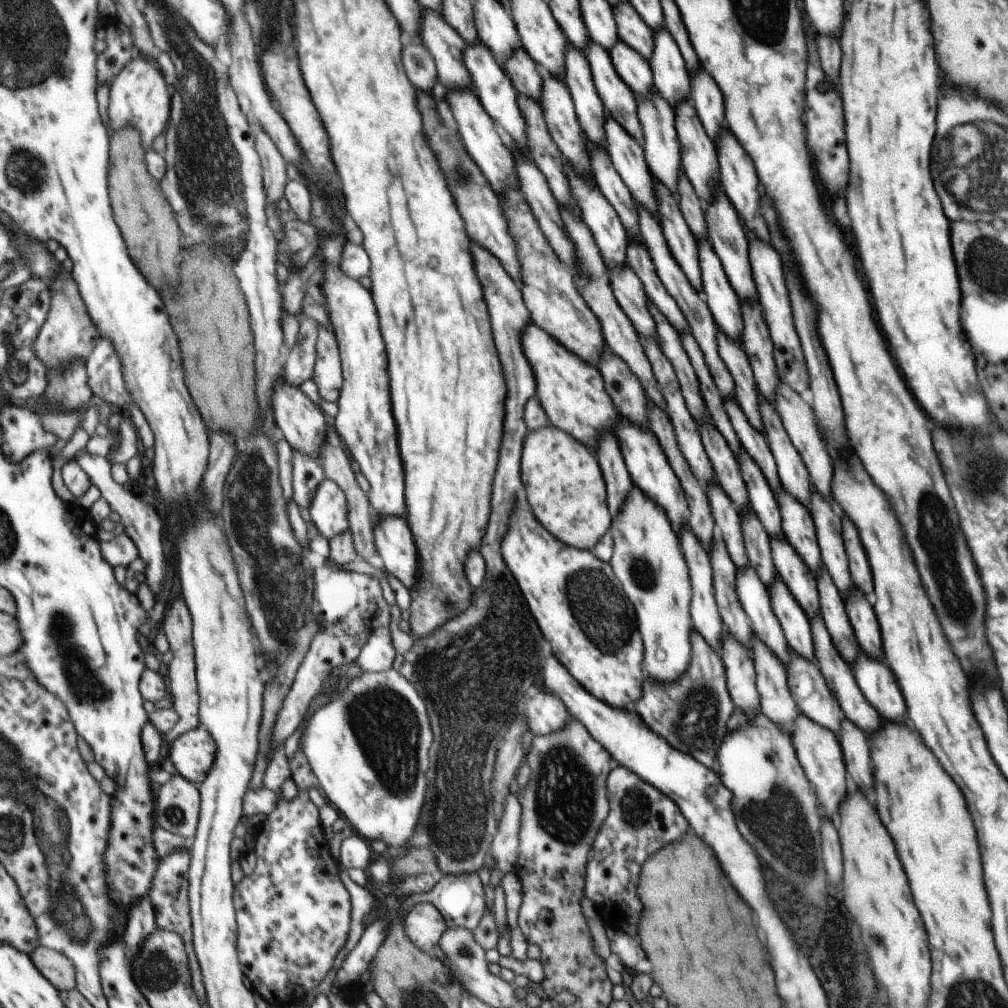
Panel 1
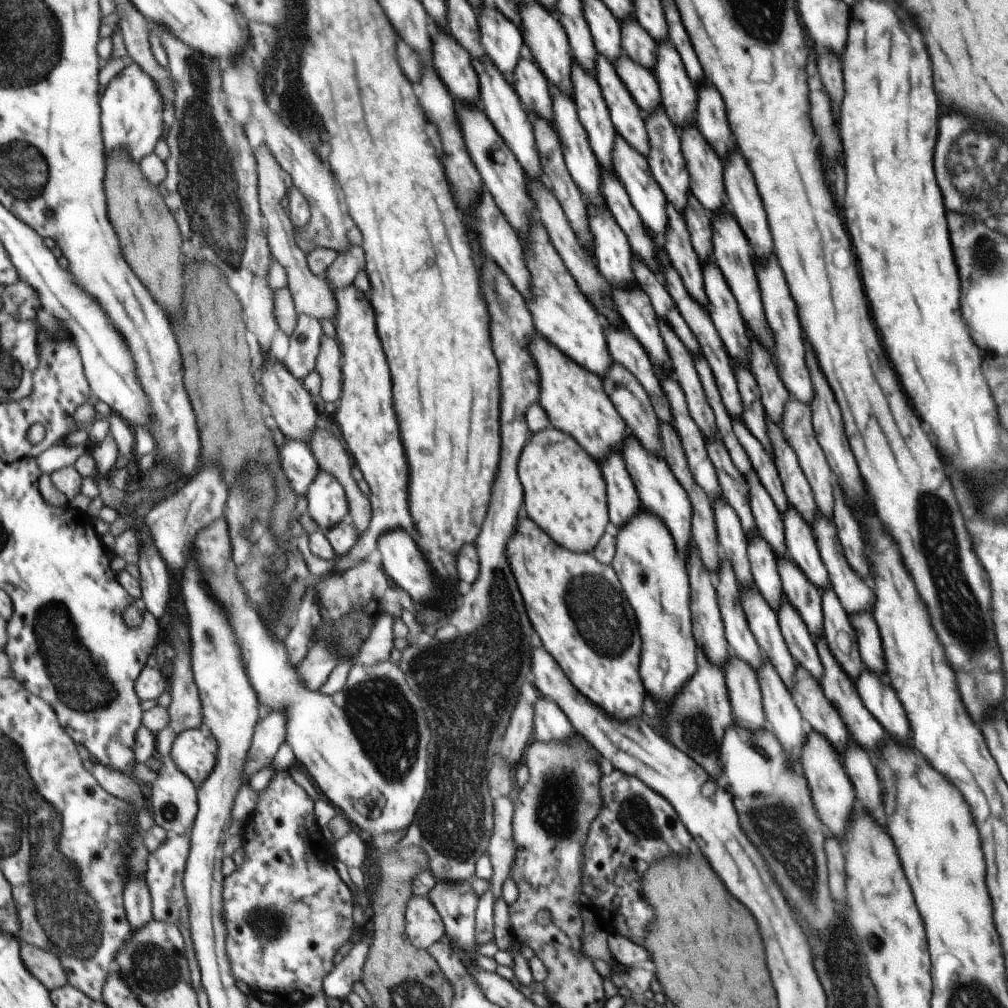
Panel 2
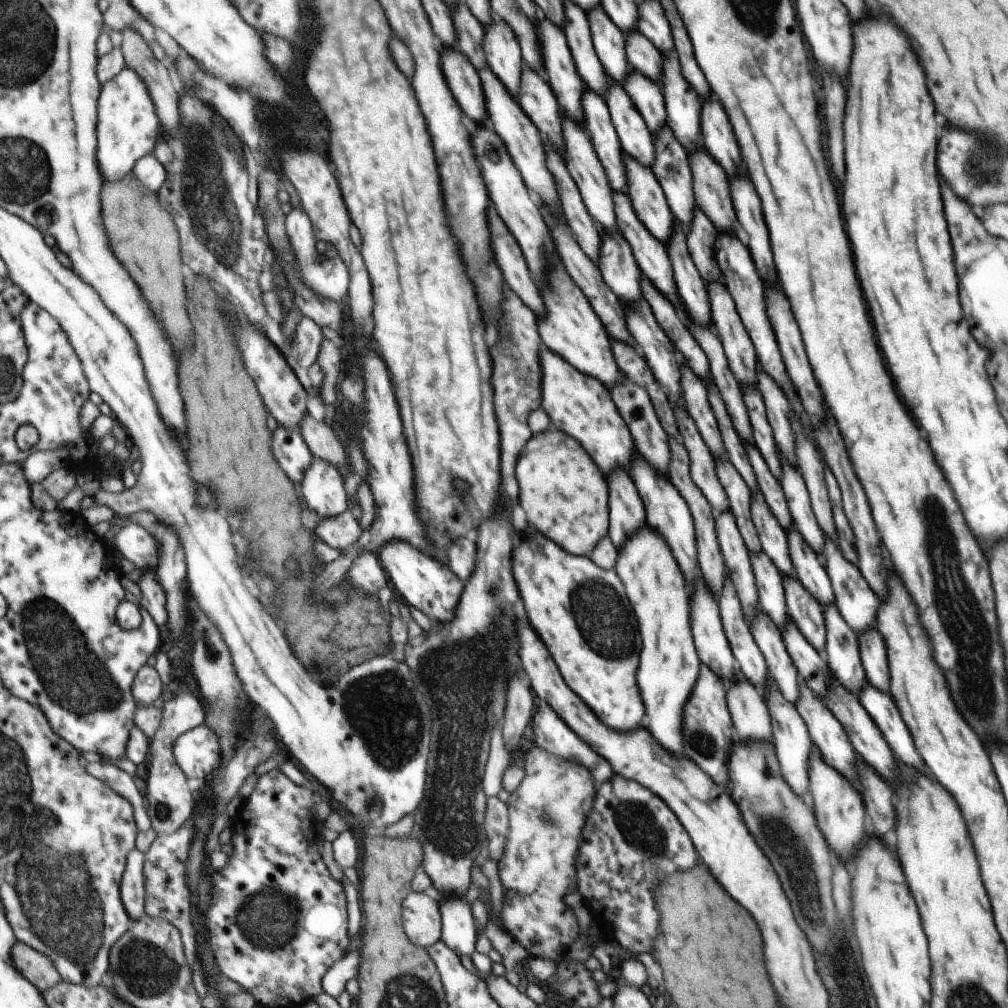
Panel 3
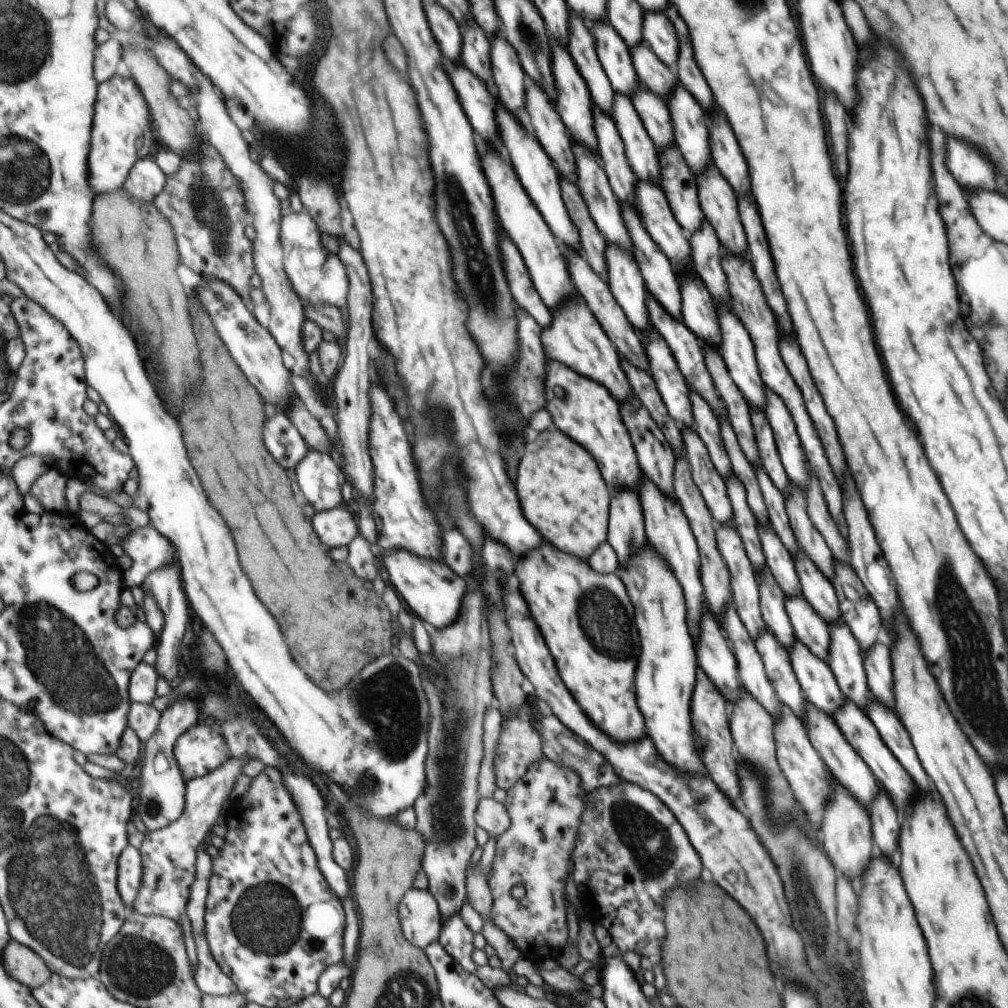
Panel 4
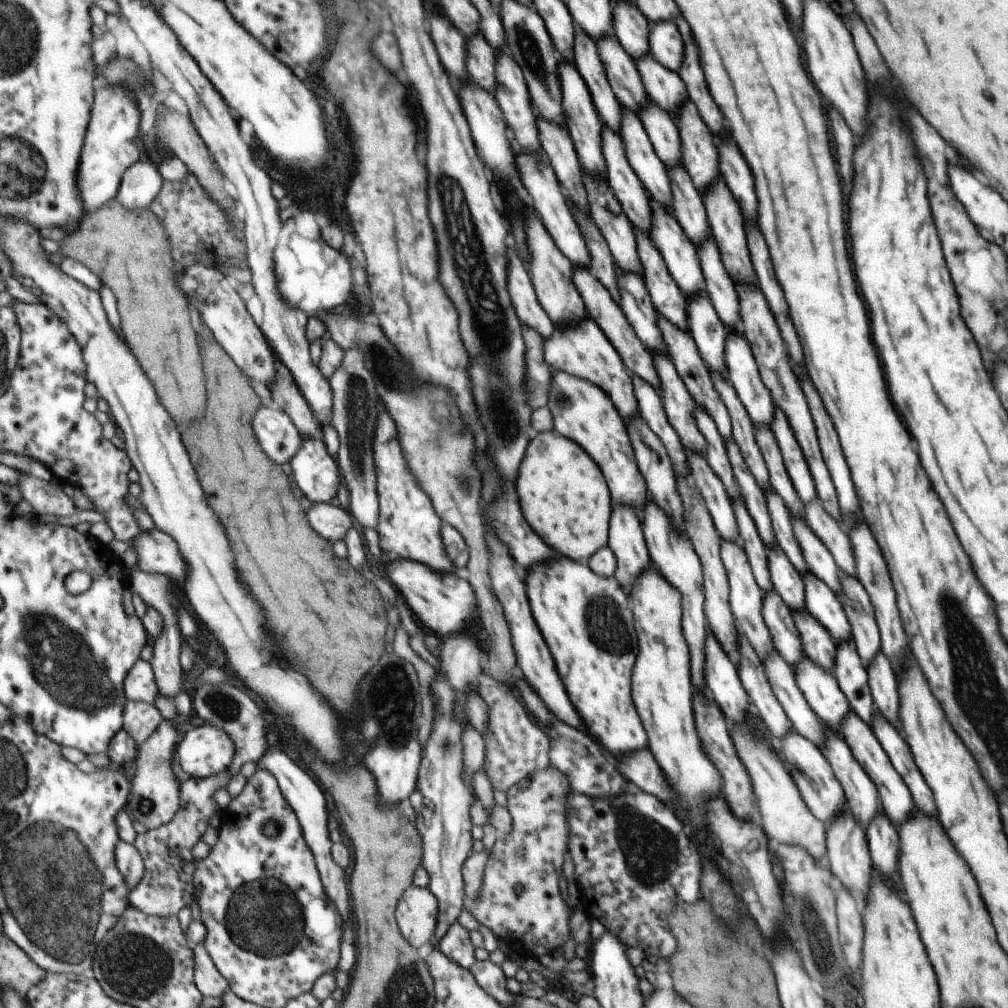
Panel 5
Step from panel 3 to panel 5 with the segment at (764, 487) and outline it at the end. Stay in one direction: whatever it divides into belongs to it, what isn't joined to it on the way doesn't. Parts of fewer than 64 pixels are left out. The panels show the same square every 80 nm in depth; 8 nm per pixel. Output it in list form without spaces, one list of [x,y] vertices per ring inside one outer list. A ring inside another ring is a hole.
[[[771,488],[764,494],[764,499],[766,500],[766,509],[774,534],[774,542],[783,550],[789,562],[802,576],[807,571],[807,568],[801,549],[792,531],[790,523],[791,514],[787,510],[782,498],[777,493],[773,493]]]

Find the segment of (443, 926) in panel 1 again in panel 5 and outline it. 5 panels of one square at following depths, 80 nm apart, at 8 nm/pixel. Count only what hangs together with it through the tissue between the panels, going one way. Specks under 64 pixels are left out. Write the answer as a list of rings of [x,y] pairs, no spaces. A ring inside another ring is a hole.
[[[411,885],[400,898],[396,917],[401,932],[414,947],[433,944],[436,938],[440,902],[427,886]]]

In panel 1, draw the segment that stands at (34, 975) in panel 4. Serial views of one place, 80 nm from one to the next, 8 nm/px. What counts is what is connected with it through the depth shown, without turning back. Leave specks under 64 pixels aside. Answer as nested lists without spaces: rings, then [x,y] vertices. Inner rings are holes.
[[[40,946],[31,955],[34,965],[60,990],[78,988],[77,969],[73,960],[61,951]]]

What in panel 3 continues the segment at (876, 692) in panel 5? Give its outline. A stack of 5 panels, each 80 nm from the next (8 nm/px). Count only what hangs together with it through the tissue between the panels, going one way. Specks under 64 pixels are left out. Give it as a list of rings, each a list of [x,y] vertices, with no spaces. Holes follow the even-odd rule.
[[[869,627],[856,633],[856,637],[866,681],[878,688],[878,691],[887,693],[890,687],[890,672],[882,636],[875,628]]]

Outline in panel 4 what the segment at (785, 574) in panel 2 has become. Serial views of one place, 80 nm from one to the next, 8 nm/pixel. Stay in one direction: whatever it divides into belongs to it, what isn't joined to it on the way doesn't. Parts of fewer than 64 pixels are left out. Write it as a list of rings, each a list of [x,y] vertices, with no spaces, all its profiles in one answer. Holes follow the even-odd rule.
[[[799,595],[784,597],[784,607],[794,638],[804,644],[817,658],[826,662],[829,633],[826,622]]]

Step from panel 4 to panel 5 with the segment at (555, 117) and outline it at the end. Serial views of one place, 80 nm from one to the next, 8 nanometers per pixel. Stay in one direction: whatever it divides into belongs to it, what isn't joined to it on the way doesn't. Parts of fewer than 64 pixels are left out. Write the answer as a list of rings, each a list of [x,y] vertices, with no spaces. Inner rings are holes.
[[[535,112],[535,126],[538,132],[538,141],[545,160],[555,171],[560,186],[566,188],[570,201],[576,209],[588,214],[586,190],[582,183],[582,166],[576,157],[572,140],[564,126],[555,121],[544,119]]]

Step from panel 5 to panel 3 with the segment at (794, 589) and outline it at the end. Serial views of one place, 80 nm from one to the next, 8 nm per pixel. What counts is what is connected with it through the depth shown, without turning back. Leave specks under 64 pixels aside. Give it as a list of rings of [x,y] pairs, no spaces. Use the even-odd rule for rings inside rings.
[[[758,488],[754,490],[754,495],[751,495],[750,515],[761,550],[771,559],[781,576],[795,577],[786,543],[786,534],[775,520]]]

